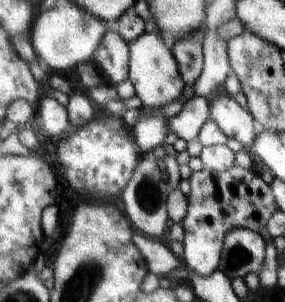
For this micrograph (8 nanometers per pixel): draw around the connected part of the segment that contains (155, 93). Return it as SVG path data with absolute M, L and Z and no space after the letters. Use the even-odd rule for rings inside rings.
M153 27L148 28L136 40L130 42L131 61L129 80L135 88L136 95L142 105L147 107L161 107L165 103L179 99L183 95L183 81L179 77L181 69L177 69L178 62L171 49L163 43L163 35Z

